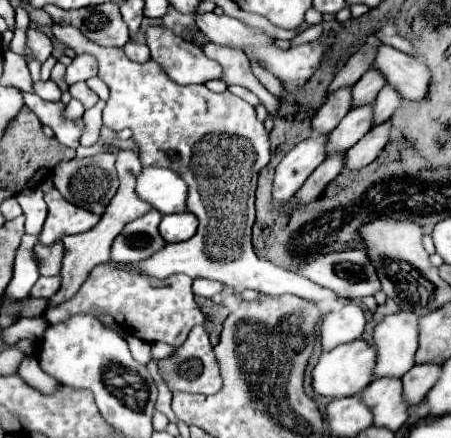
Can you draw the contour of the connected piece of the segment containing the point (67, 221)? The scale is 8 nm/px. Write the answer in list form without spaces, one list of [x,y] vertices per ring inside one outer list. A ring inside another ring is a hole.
[[[56,187],[46,191],[44,199],[48,205],[48,217],[46,217],[44,229],[40,233],[40,243],[44,243],[44,245],[50,245],[56,239],[62,239],[64,235],[84,233],[84,231],[92,229],[100,219],[98,215],[62,199],[62,195]]]

